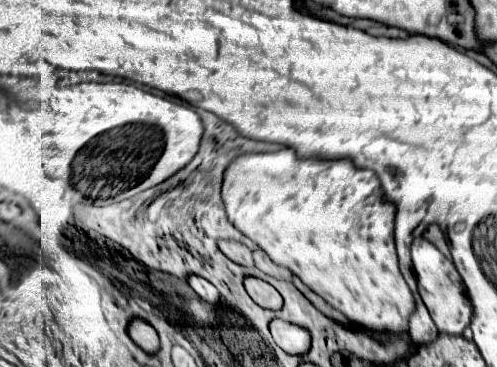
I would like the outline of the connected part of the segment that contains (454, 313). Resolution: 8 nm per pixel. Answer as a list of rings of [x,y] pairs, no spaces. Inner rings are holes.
[[[415,238],[411,244],[411,258],[413,258],[413,272],[417,278],[417,292],[427,306],[435,326],[443,334],[463,334],[465,326],[471,320],[471,306],[465,298],[465,288],[459,280],[459,274],[451,260],[447,260],[437,246],[433,246],[427,238]]]

